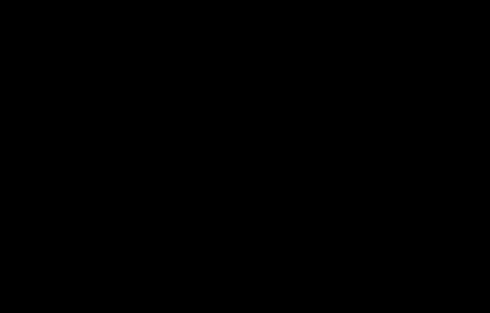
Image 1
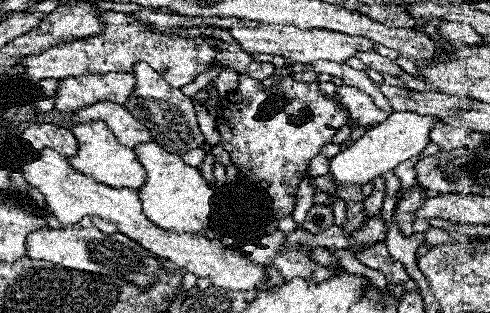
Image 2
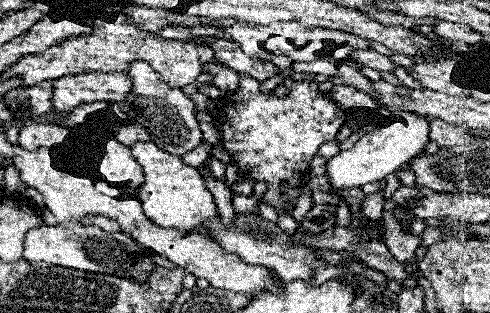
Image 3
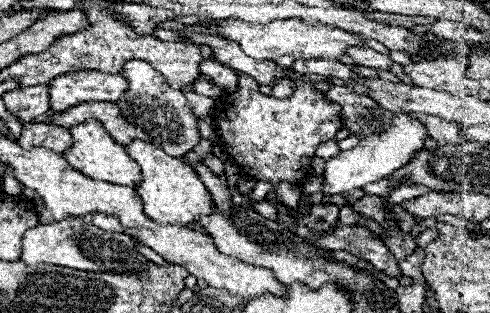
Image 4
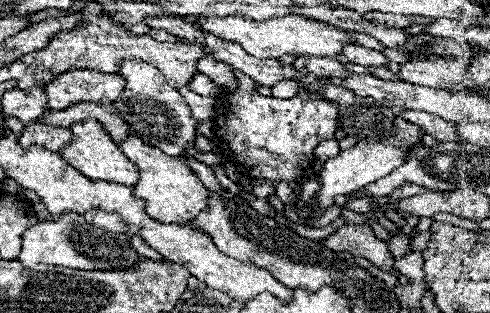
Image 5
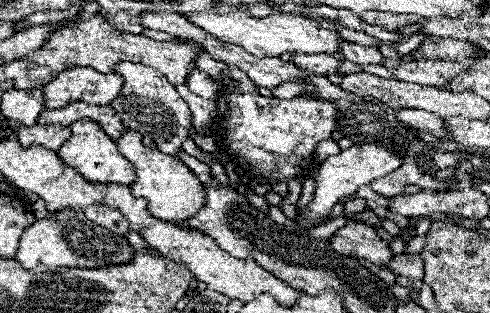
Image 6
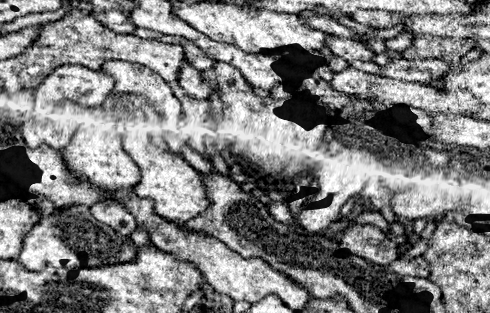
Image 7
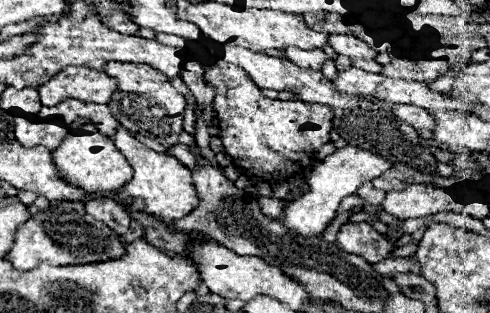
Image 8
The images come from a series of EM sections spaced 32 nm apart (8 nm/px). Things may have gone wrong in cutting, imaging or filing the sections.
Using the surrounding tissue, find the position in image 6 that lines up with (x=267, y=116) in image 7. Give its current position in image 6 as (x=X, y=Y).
(x=274, y=115)

